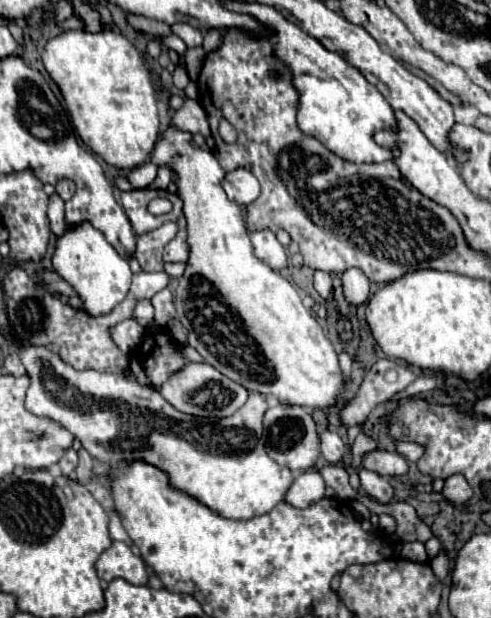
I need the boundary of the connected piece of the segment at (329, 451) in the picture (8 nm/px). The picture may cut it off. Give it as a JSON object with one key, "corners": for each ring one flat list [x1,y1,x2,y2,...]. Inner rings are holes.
{"corners":[[323,430,321,434,321,454,329,464,337,464,345,454,345,444,337,432]]}

